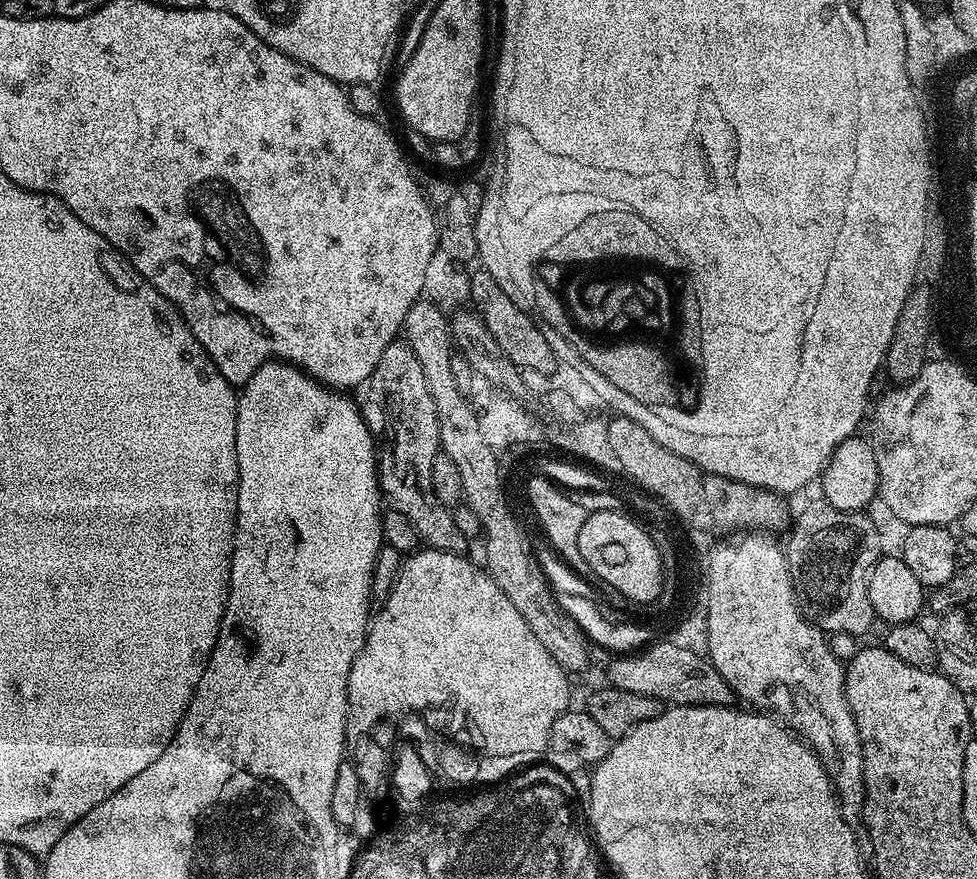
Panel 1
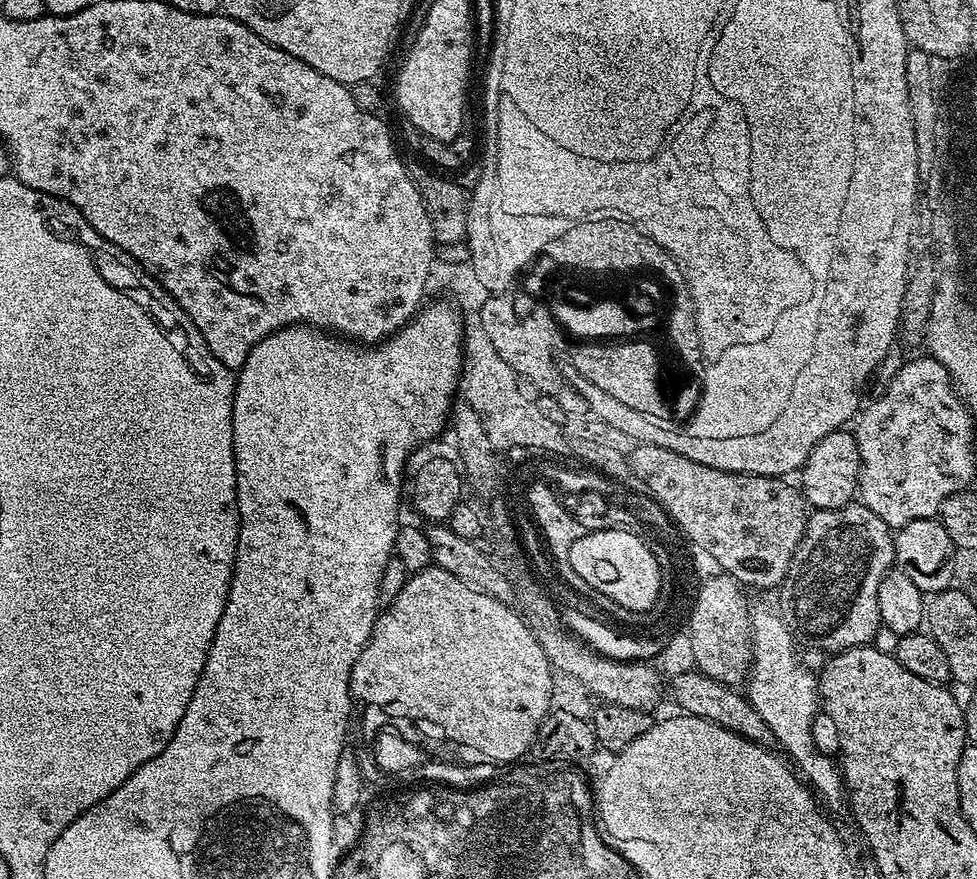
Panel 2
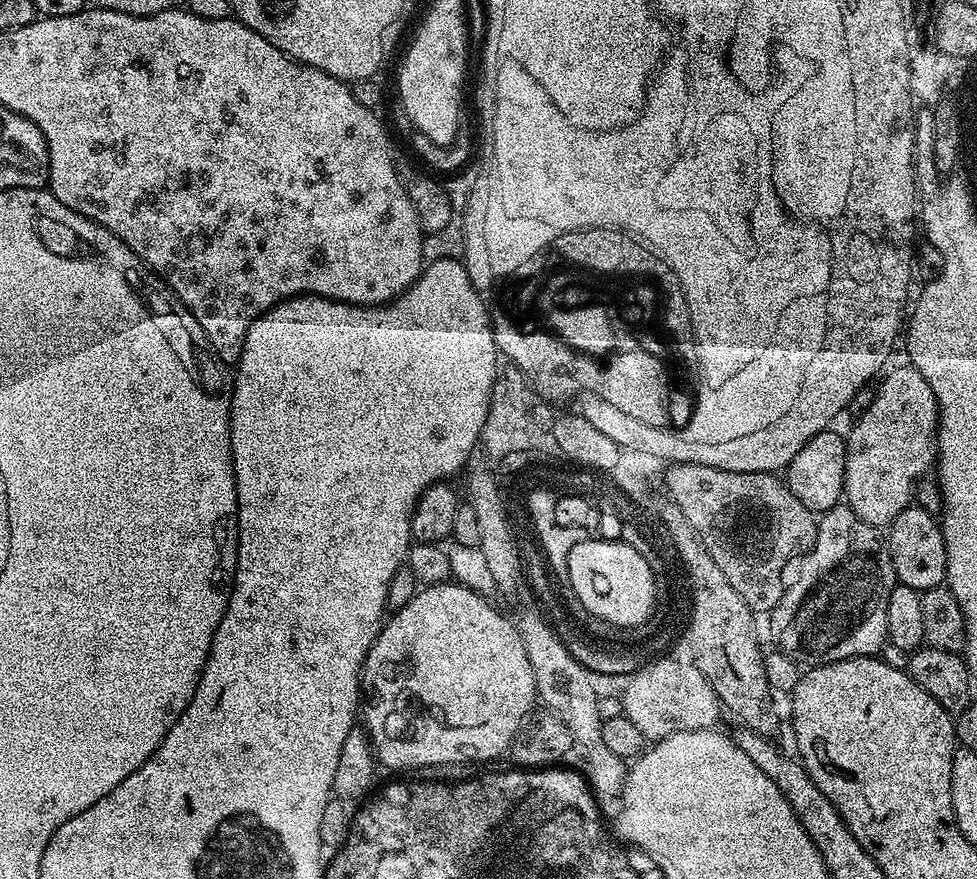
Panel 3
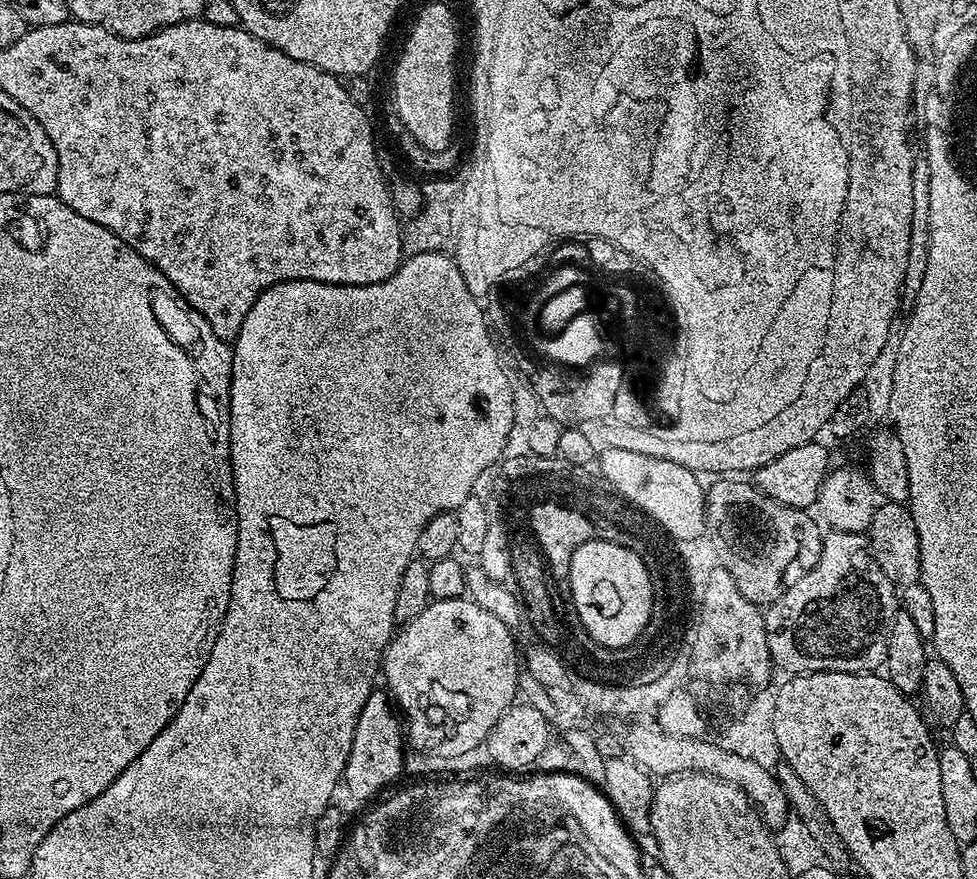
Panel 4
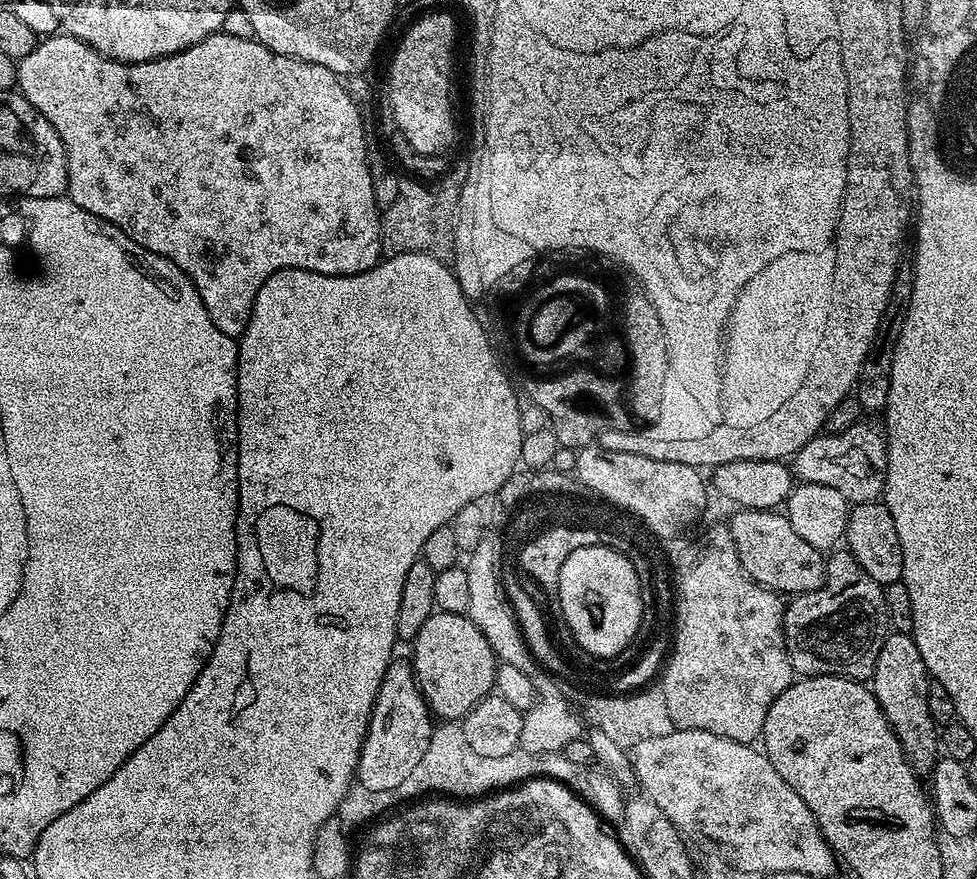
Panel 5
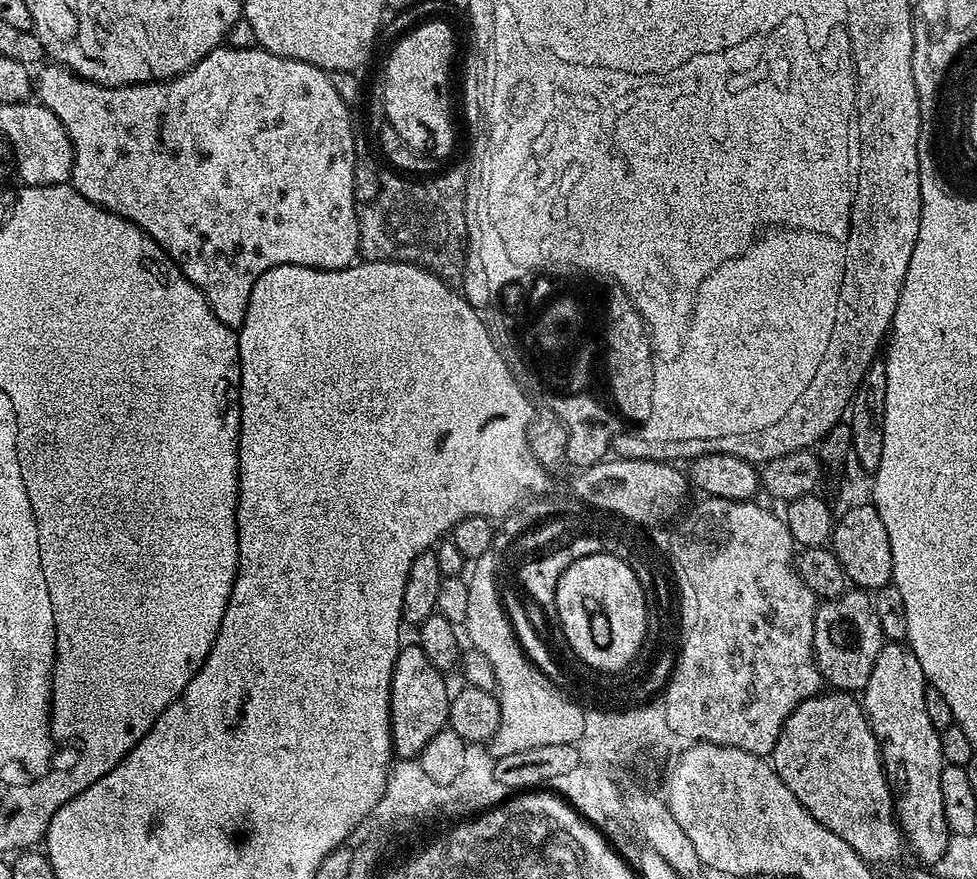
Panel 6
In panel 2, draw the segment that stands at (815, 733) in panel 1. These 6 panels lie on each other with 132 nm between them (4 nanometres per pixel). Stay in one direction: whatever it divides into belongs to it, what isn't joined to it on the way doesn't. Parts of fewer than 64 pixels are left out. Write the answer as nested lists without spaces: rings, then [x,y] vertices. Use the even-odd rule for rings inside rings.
[[[756,610],[751,613],[751,620],[752,664],[746,679],[748,701],[754,706],[754,710],[758,710],[758,714],[762,714],[766,726],[774,730],[777,745],[795,761],[798,768],[800,763],[799,771],[806,777],[807,783],[814,789],[827,811],[837,821],[849,819],[850,805],[844,776],[840,773],[837,761],[820,752],[816,736],[812,733],[812,727],[816,724],[816,711],[819,713],[822,708],[817,673],[808,669],[798,654],[796,657],[797,641],[792,629],[779,614],[775,611]]]

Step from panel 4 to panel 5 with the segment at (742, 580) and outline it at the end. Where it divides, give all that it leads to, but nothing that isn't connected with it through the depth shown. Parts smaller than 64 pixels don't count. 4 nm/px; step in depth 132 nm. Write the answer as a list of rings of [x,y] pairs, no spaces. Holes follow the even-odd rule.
[[[776,510],[759,512],[755,518],[748,518],[738,528],[740,548],[743,548],[744,560],[749,571],[754,573],[756,583],[772,592],[809,592],[815,594],[824,587],[826,572],[823,568],[823,555],[794,534],[787,515]]]

